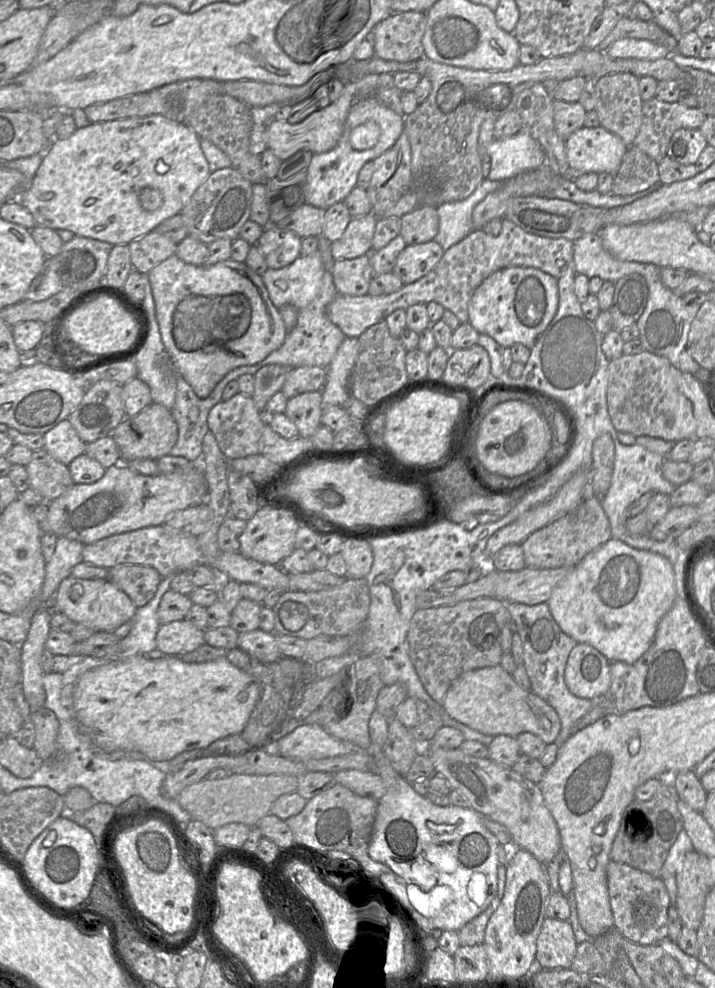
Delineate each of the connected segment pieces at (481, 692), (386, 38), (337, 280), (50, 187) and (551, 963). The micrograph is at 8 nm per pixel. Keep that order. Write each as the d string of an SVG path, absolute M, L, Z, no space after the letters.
M500 666L475 669L460 675L448 689L443 708L453 719L492 737L517 737L527 732L539 737L547 745L556 741L561 730L556 711L533 692L518 686L512 675Z
M420 12L392 14L373 29L374 58L383 61L408 63L424 57L422 39L426 28L426 15Z
M370 255L336 260L332 267L332 276L338 294L349 296L367 294L370 282L374 277Z
M155 114L77 128L67 139L55 138L27 187L17 200L32 214L35 226L64 229L76 236L110 244L129 244L178 214L208 178L209 164L198 135L183 122Z
M546 917L536 941L536 967L538 969L571 968L577 945L568 920Z

